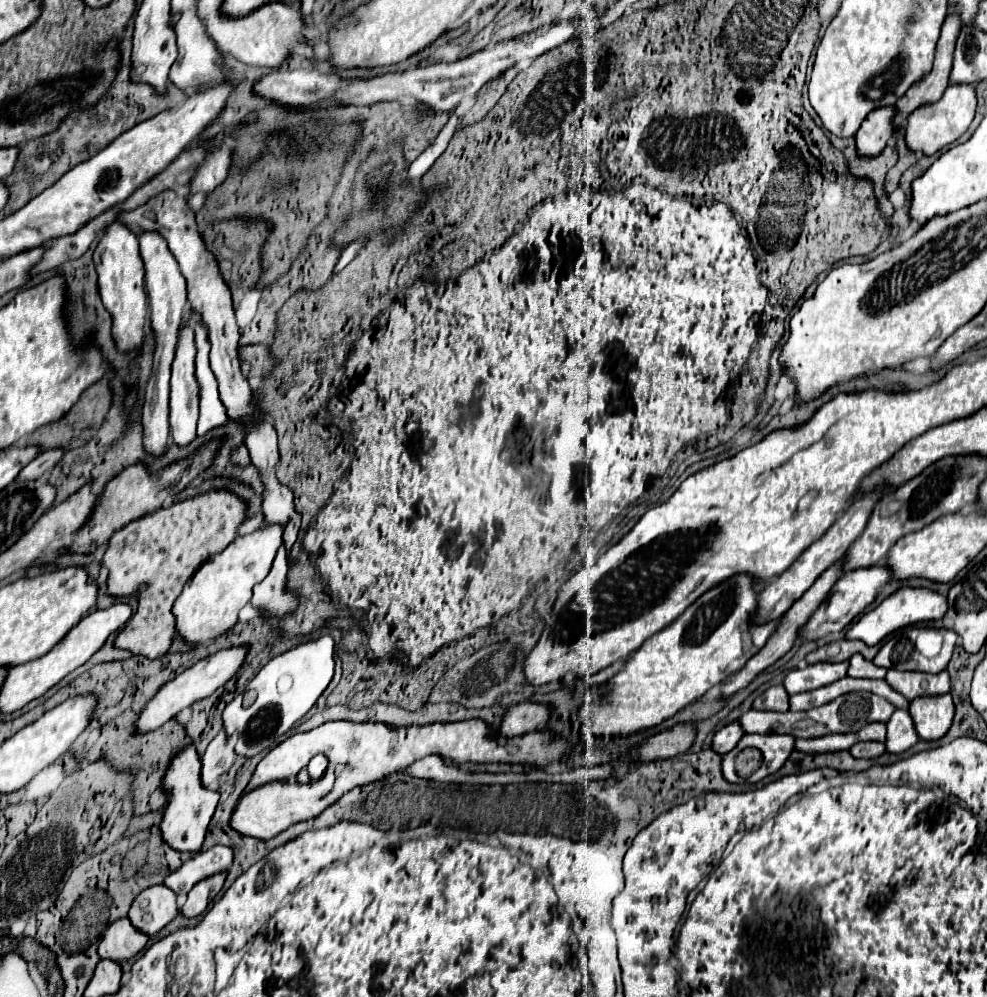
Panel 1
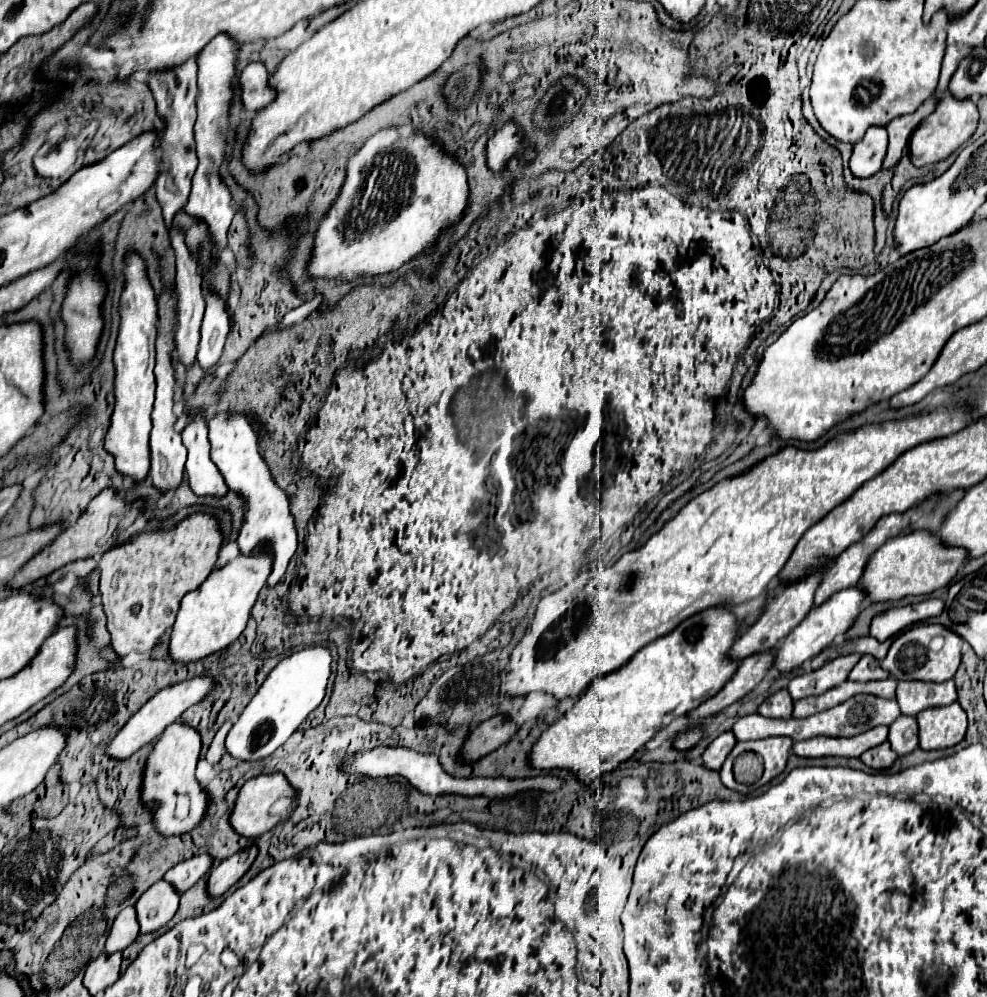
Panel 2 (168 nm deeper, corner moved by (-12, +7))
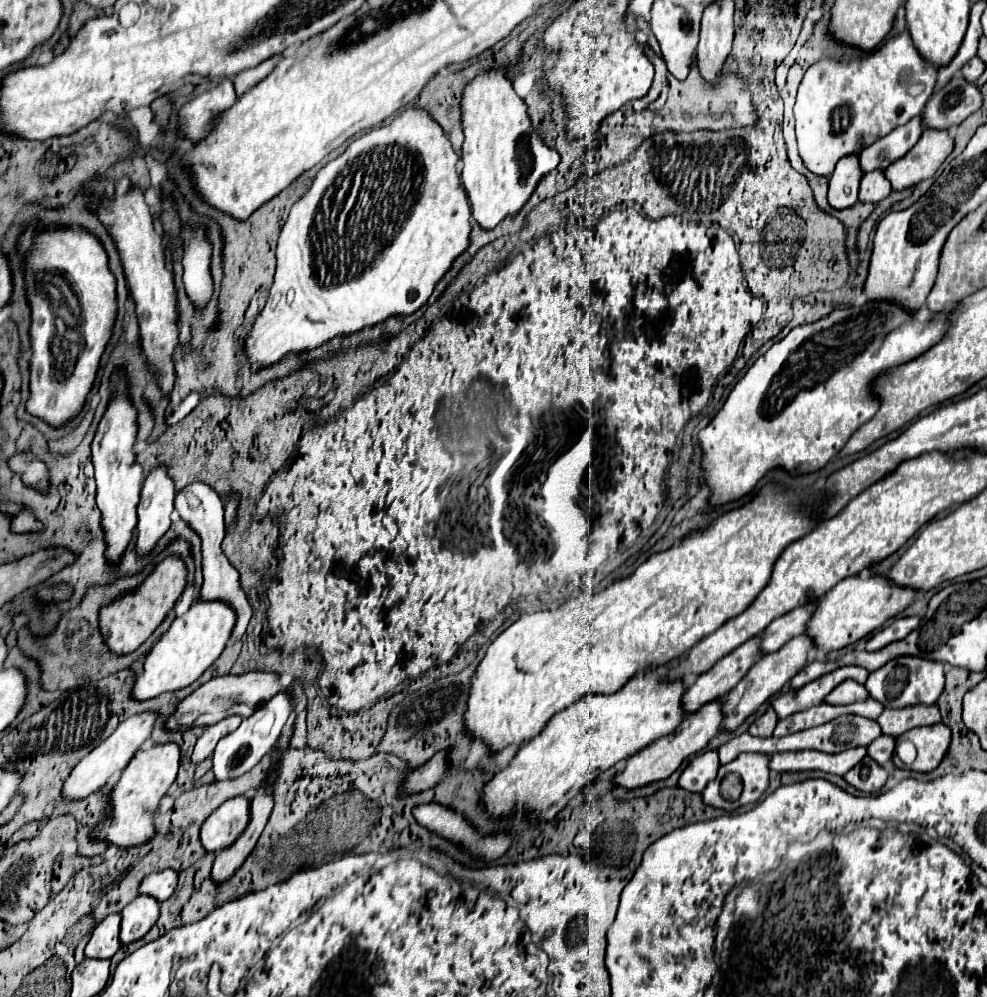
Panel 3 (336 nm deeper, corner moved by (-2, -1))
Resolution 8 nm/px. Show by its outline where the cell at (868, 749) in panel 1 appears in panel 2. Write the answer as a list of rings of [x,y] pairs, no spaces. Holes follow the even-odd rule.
[[[883,742],[881,746],[875,746],[873,750],[867,750],[865,754],[861,754],[861,760],[865,766],[873,770],[889,770],[897,760],[897,754],[891,750],[889,742]]]

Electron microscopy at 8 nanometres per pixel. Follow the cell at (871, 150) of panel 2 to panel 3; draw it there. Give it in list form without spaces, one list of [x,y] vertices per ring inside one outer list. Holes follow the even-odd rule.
[[[859,154],[841,158],[829,178],[829,204],[833,208],[847,208],[857,202],[859,182],[863,170],[859,170]]]

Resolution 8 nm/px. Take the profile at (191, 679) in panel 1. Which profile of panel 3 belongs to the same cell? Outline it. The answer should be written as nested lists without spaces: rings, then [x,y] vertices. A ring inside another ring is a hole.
[[[145,710],[139,712],[131,718],[127,718],[123,724],[119,724],[119,728],[105,740],[101,742],[93,752],[89,752],[69,774],[69,778],[63,784],[63,796],[69,800],[79,800],[79,798],[87,798],[89,794],[93,794],[95,790],[107,786],[109,782],[113,782],[111,778],[115,778],[117,774],[121,774],[127,766],[127,762],[135,756],[135,752],[141,748],[141,744],[151,738],[151,732],[155,728],[159,714],[155,710]]]

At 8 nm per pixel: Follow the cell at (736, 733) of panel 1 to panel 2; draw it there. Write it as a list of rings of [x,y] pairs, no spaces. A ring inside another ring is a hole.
[[[723,732],[721,736],[717,736],[709,748],[703,752],[703,766],[709,770],[721,770],[727,754],[733,750],[735,746],[735,738],[733,732]]]

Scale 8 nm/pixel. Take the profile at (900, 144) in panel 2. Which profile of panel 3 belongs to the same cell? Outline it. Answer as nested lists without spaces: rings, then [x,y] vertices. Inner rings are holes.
[[[871,170],[871,174],[863,174],[859,200],[863,202],[879,202],[891,192],[891,182],[885,178],[885,170]]]

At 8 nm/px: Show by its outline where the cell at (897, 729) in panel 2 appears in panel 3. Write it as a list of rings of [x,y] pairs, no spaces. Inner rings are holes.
[[[881,734],[875,742],[871,742],[871,746],[867,746],[867,754],[881,766],[891,764],[891,758],[895,754],[895,738],[887,738],[885,734]]]

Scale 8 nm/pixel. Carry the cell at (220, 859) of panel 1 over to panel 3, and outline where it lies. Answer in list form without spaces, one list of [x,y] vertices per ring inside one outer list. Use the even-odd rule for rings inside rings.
[[[161,870],[155,874],[149,874],[143,882],[141,882],[141,894],[153,896],[159,902],[171,898],[171,894],[175,892],[175,886],[179,882],[179,872],[175,870]]]

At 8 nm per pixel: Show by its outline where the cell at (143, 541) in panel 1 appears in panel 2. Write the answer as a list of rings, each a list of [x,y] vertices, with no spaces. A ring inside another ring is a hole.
[[[193,514],[169,532],[139,534],[103,554],[99,562],[99,592],[111,646],[119,656],[151,652],[165,630],[173,626],[181,598],[199,588],[211,574],[221,542],[217,520],[209,514]]]

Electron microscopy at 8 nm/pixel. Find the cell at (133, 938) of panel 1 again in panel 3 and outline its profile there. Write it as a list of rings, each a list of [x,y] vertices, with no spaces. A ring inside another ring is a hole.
[[[109,914],[101,924],[95,926],[91,940],[85,948],[85,954],[89,958],[111,958],[119,948],[119,922],[121,922],[121,914]]]

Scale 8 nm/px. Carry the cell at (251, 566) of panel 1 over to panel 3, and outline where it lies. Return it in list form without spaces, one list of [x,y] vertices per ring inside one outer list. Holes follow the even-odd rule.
[[[197,600],[183,616],[175,618],[171,628],[151,648],[145,658],[145,670],[135,682],[133,698],[149,700],[163,692],[173,692],[195,682],[225,650],[225,644],[235,626],[235,610],[227,602],[201,602]]]

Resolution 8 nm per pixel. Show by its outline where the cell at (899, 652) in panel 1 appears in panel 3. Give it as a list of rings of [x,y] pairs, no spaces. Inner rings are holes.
[[[899,656],[881,666],[879,670],[871,672],[865,688],[869,690],[871,698],[879,700],[885,708],[903,708],[911,704],[935,704],[943,692],[945,684],[945,664],[931,662],[921,656]]]

